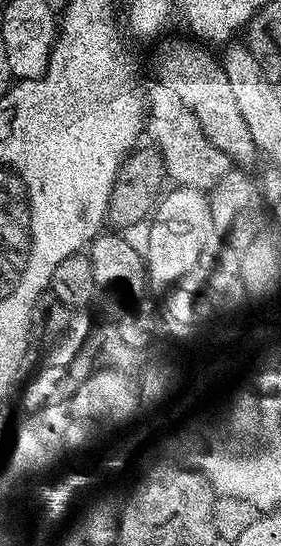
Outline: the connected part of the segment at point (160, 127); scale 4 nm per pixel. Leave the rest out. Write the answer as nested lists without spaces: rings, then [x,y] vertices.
[[[158,85],[157,90],[150,89],[147,94],[147,134],[152,145],[159,148],[159,152],[165,161],[165,172],[170,179],[174,178],[177,186],[190,186],[196,190],[210,191],[215,184],[219,184],[219,180],[223,180],[223,176],[227,176],[227,172],[231,169],[229,158],[219,150],[207,138],[207,132],[203,132],[203,128],[199,120],[195,118],[195,112],[191,112],[191,108],[187,108],[187,104],[183,104],[183,100],[179,100],[179,95],[172,88]]]

